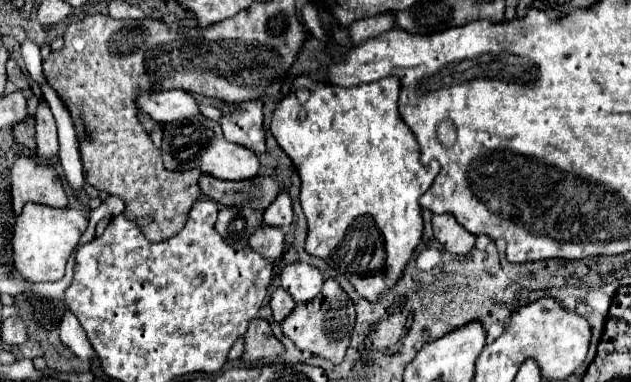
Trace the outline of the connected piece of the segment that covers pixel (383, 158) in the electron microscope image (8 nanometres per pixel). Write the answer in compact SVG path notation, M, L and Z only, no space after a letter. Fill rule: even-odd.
M303 73L293 79L293 87L305 89L309 99L303 103L293 97L279 101L271 117L271 133L301 177L301 207L309 225L305 249L307 253L325 259L337 273L345 275L361 297L375 301L383 291L397 283L421 239L423 219L419 197L429 189L437 171L423 167L419 143L411 129L405 127L399 113L397 103L401 83L397 77L355 87L339 87L327 81L315 81L311 75ZM337 113L343 115L341 123L329 127Z

